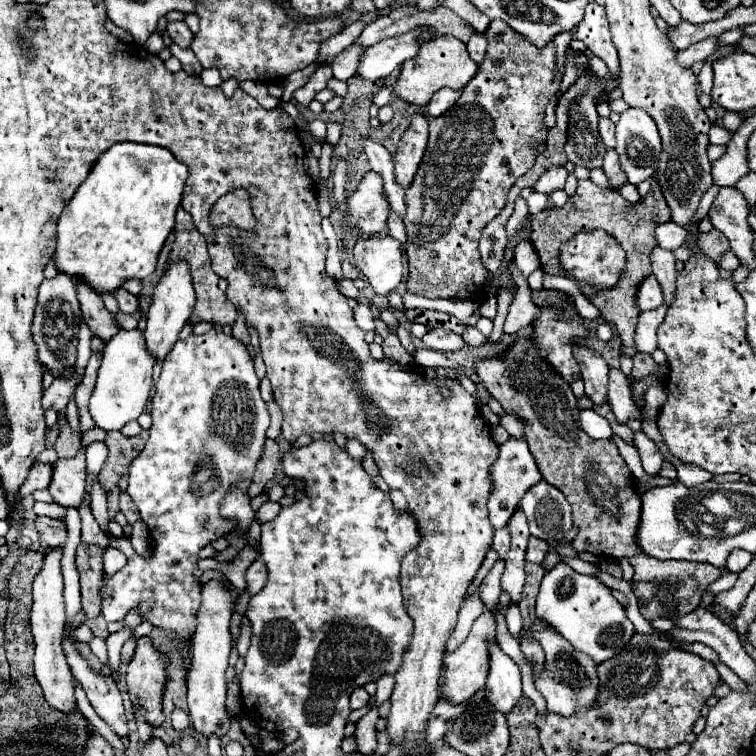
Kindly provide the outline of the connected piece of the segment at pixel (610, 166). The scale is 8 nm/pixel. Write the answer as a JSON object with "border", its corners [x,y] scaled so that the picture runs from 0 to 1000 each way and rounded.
{"border":[[[804,198],[804,201],[802,201],[796,225],[799,225],[799,230],[804,233],[807,246],[810,246],[812,251],[817,251],[820,243],[828,241],[828,233],[825,233],[825,228],[823,228],[823,222],[820,222],[820,214],[817,214],[817,204],[815,204],[812,198]]]}

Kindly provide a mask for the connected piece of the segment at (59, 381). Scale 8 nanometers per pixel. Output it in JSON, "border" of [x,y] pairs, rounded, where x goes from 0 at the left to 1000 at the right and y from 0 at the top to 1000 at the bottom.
{"border":[[[101,489],[93,497],[77,497],[71,500],[71,505],[66,508],[63,516],[58,516],[58,526],[56,526],[56,540],[71,540],[71,542],[85,542],[90,537],[90,532],[98,526],[98,516],[101,511],[108,505],[108,495],[103,495]]]}

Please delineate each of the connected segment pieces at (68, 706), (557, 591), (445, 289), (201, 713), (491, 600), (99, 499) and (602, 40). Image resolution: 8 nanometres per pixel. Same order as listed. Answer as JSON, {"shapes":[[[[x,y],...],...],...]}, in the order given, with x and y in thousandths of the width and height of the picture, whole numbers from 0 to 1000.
{"shapes":[[[[71,725],[66,733],[58,738],[58,749],[53,759],[45,767],[45,796],[42,796],[42,815],[40,815],[40,833],[45,841],[48,852],[48,865],[45,865],[45,894],[50,905],[56,907],[58,923],[69,937],[77,942],[103,942],[101,923],[98,923],[98,897],[95,889],[87,878],[87,868],[79,854],[79,841],[85,833],[87,823],[87,810],[85,810],[85,791],[82,791],[82,754],[79,754],[79,738],[82,728]]],[[[746,743],[735,746],[720,759],[709,791],[709,815],[741,836],[762,860],[780,865],[788,878],[820,862],[820,857],[825,857],[839,839],[836,823],[828,817],[825,804],[810,788],[807,778],[799,775],[788,762],[759,757]]],[[[651,26],[640,42],[646,53],[646,69],[640,82],[632,87],[632,98],[616,111],[608,132],[585,153],[569,156],[569,185],[553,230],[537,251],[540,280],[534,283],[537,299],[537,339],[542,352],[540,386],[563,394],[593,394],[593,397],[638,397],[638,381],[648,360],[635,344],[632,317],[635,304],[651,294],[664,275],[672,270],[672,254],[680,241],[696,230],[709,209],[709,190],[722,185],[725,169],[720,164],[720,146],[730,124],[735,124],[741,108],[735,106],[733,90],[733,58],[720,63],[701,61],[698,53],[669,37],[664,26]]],[[[275,770],[267,778],[267,802],[262,810],[262,828],[254,844],[254,884],[249,889],[249,937],[254,963],[275,976],[286,971],[294,976],[304,963],[304,950],[296,937],[299,926],[299,884],[302,868],[307,860],[304,841],[304,815],[307,815],[307,794],[302,780],[291,770]]],[[[656,741],[656,746],[651,749],[651,754],[646,757],[646,762],[638,767],[635,772],[635,791],[643,799],[643,804],[653,807],[659,804],[659,788],[661,788],[661,762],[667,757],[667,741]]],[[[130,632],[122,635],[122,680],[124,685],[132,690],[132,696],[140,701],[140,693],[143,693],[143,675],[140,675],[140,651],[135,648],[135,643],[130,640]]],[[[780,3],[775,8],[775,21],[767,29],[767,34],[754,42],[757,53],[770,53],[778,66],[796,77],[804,87],[804,93],[817,95],[817,74],[815,74],[815,63],[807,53],[807,40],[804,40],[804,26],[802,26],[802,16],[794,5]]]]}

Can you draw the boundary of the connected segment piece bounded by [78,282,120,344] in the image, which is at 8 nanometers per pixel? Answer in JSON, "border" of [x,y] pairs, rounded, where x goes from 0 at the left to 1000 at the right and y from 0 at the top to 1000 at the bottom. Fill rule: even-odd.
{"border":[[[103,373],[103,397],[106,397],[106,405],[108,405],[111,426],[116,429],[122,444],[130,444],[138,455],[143,450],[148,450],[148,444],[156,442],[159,431],[153,429],[151,415],[146,415],[138,407],[135,392],[127,389],[122,381],[111,378],[111,373]]]}

